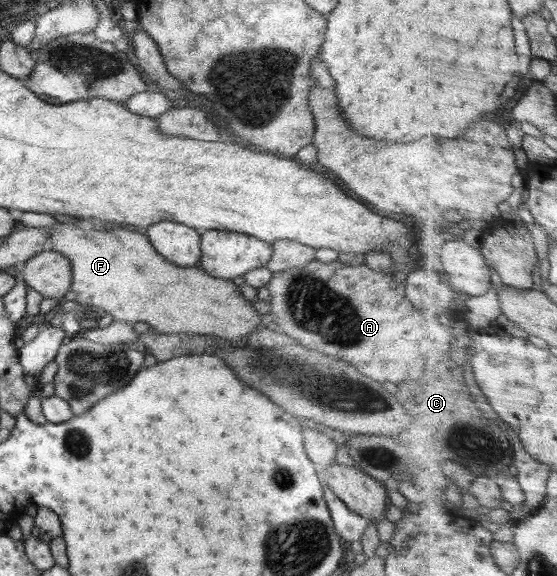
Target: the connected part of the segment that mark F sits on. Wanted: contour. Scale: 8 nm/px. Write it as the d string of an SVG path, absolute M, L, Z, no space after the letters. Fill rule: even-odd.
M58 222L53 227L49 228L49 233L47 233L47 240L52 246L52 251L61 254L69 263L71 263L71 288L73 292L77 293L77 301L79 304L83 304L88 306L89 309L94 310L95 312L104 313L111 316L112 319L127 322L131 324L136 324L139 322L143 322L146 325L149 325L155 331L161 334L177 334L177 333L195 333L198 335L215 335L221 338L225 338L227 340L241 340L241 345L243 345L243 341L247 339L247 335L251 333L251 331L255 331L256 328L263 326L261 323L261 316L257 313L254 307L252 307L251 303L243 296L241 296L241 292L235 283L232 280L215 278L204 272L203 269L199 269L196 267L182 267L176 264L167 261L161 254L158 254L153 248L150 240L147 238L147 235L143 235L139 233L134 228L126 227L126 226L108 226L105 228L97 228L92 224L85 224L83 226L74 226L73 224L65 224L65 222Z

